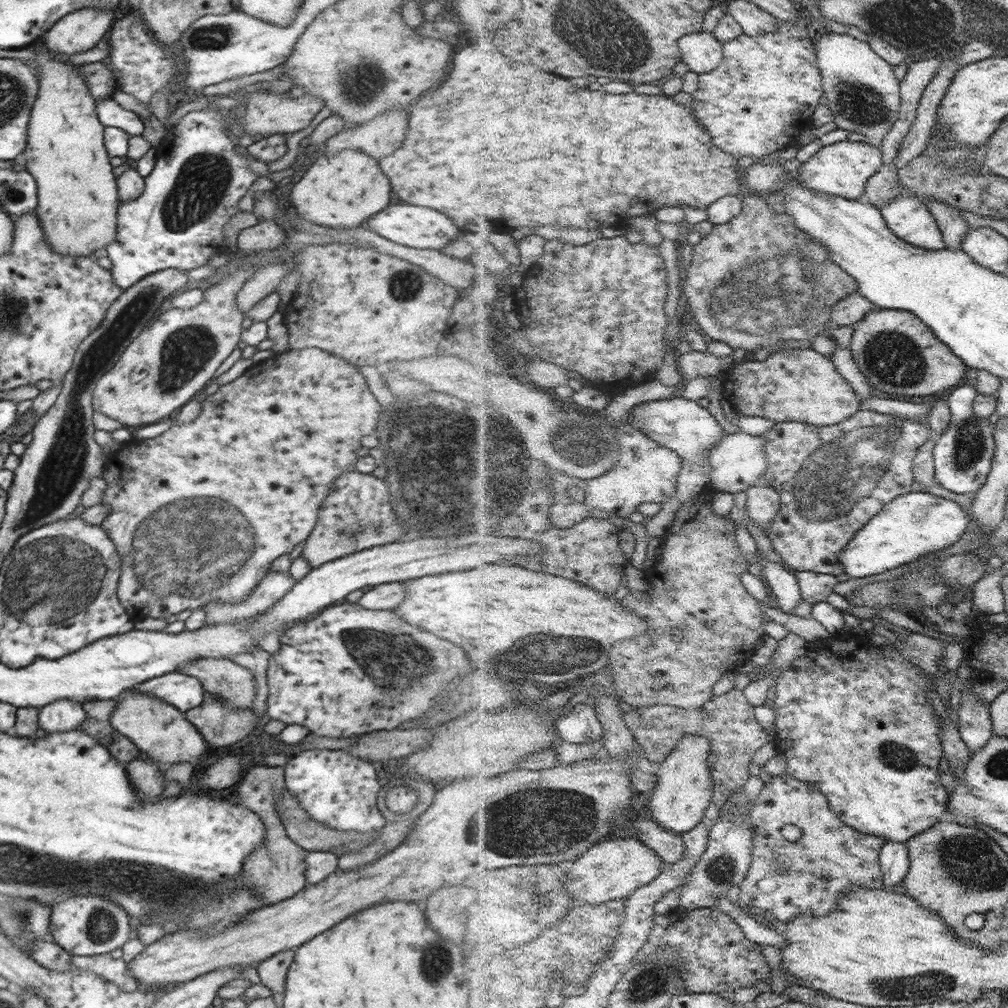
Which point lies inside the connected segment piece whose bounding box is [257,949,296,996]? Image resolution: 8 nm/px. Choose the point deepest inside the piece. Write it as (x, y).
(273, 971)

